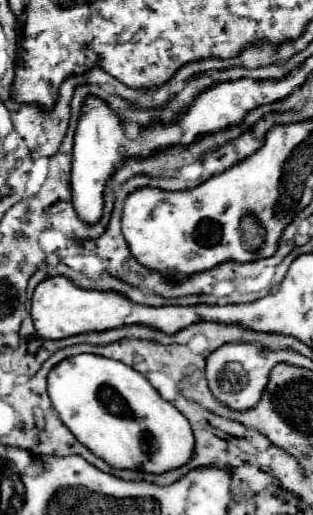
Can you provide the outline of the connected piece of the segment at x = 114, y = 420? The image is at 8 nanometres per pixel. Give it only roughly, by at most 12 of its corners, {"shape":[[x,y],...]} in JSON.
{"shape":[[131,366],[47,374],[61,422],[115,468],[193,456],[189,420]]}

